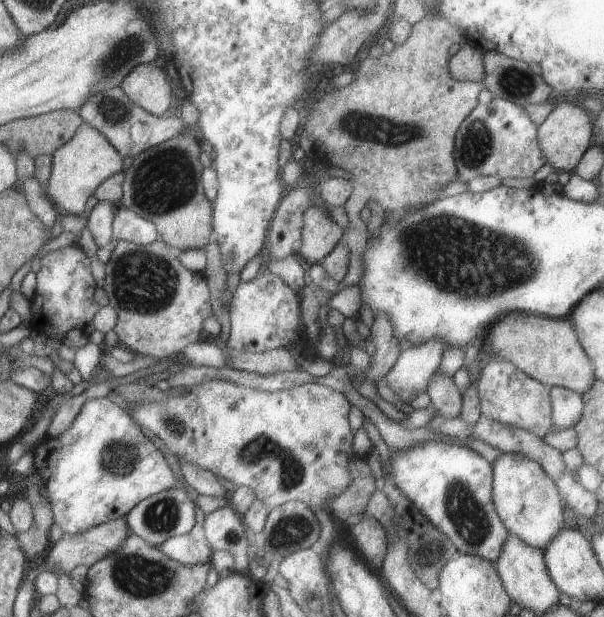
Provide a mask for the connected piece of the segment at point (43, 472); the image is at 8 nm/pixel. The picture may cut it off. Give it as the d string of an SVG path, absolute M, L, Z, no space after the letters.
M107 396L86 399L70 426L53 437L45 434L31 453L34 473L40 477L41 485L46 488L54 523L63 532L78 534L91 526L123 518L139 500L171 486L183 488L175 481L163 454L139 430L133 418Z

